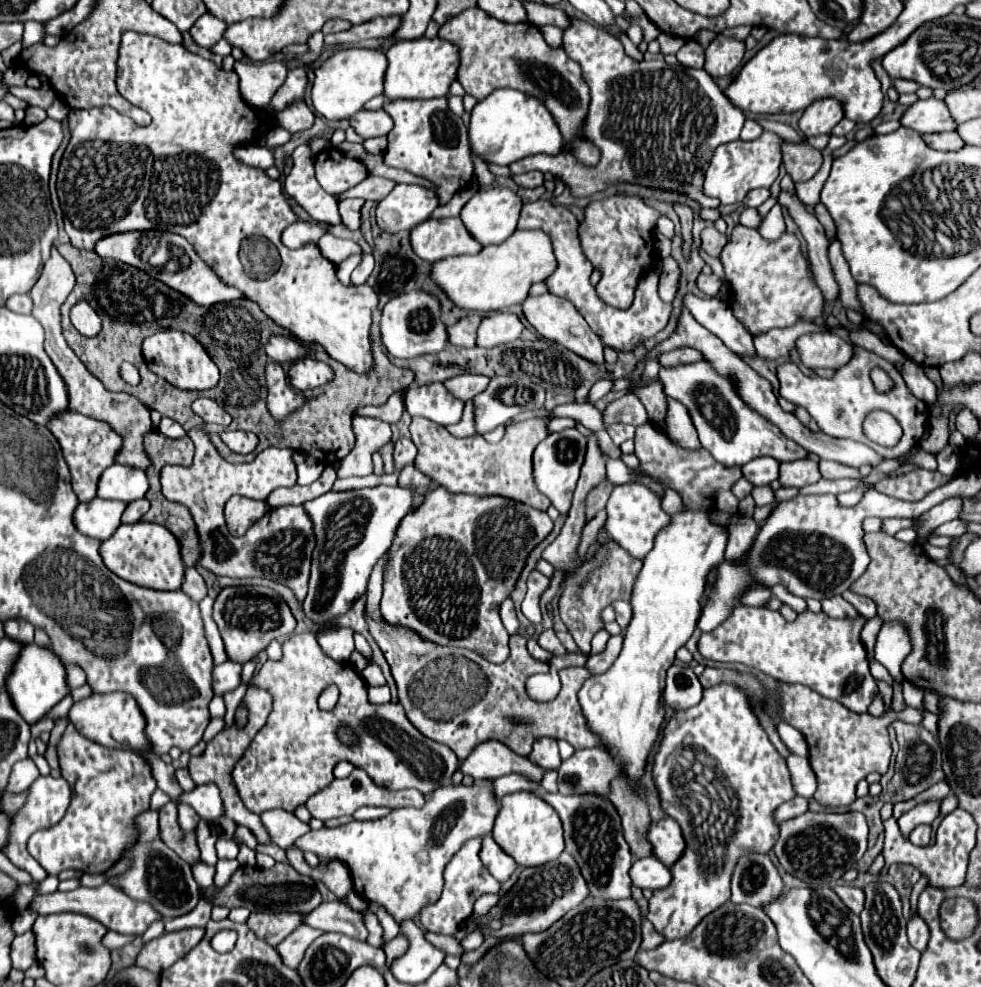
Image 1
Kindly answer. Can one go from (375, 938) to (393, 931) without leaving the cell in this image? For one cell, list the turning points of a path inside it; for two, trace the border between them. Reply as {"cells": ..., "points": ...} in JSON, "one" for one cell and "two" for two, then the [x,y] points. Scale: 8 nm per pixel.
{"cells":"two","points":[[367,909],[373,912],[373,914],[375,914],[375,916],[377,916],[377,918],[379,919],[379,922],[383,928],[383,938],[385,944]]}

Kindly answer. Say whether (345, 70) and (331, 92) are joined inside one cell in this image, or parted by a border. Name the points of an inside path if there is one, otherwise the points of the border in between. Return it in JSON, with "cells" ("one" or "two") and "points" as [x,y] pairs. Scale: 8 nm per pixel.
{"cells":"one","points":[[344,83]]}

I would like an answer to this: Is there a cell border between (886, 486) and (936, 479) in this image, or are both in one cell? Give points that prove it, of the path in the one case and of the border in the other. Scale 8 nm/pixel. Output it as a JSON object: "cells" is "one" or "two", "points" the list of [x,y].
{"cells":"one","points":[[890,485],[916,472],[930,485]]}

